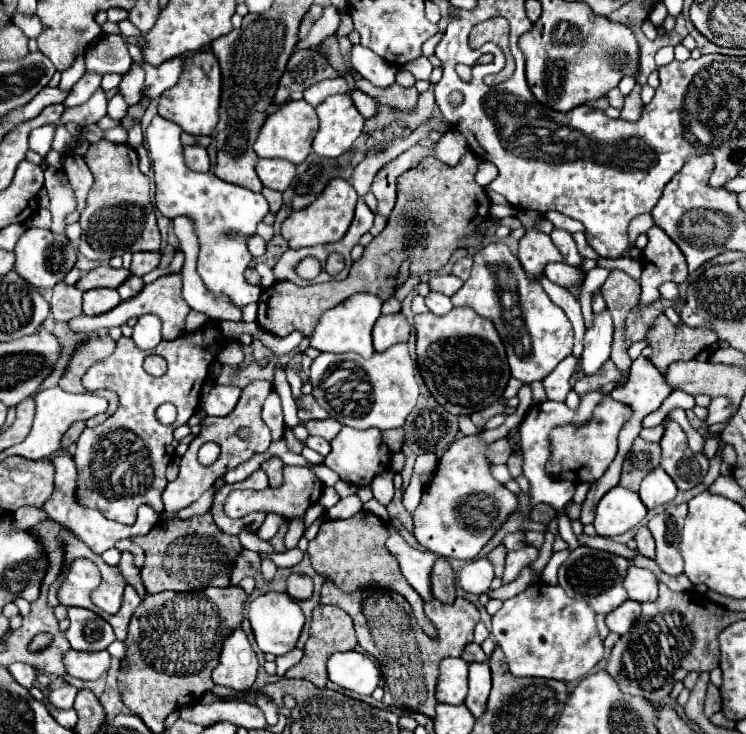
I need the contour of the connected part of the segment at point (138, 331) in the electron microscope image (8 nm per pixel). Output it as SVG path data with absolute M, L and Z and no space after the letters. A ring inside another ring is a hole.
M143 315L139 317L137 325L133 327L133 343L139 349L153 349L161 343L161 323L155 319L155 315Z

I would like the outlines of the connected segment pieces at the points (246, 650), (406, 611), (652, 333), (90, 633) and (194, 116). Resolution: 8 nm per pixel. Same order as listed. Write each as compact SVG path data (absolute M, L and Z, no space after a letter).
M237 627L223 641L219 663L213 669L213 683L237 691L247 691L257 677L257 667L257 655L243 629Z
M327 581L321 589L323 605L335 605L351 615L357 631L359 645L377 659L381 665L385 685L389 687L395 707L419 711L427 717L435 715L435 683L439 675L439 663L445 657L459 657L463 647L473 641L473 629L479 623L479 611L473 603L467 599L455 599L453 603L441 603L437 599L431 599L425 603L425 613L429 621L437 627L437 639L427 637L419 625L415 623L415 617L411 615L409 603L395 603L393 593L383 589L363 589L355 595L345 595L335 587L331 581Z
M659 315L647 329L645 341L653 349L649 361L665 375L671 363L695 359L703 349L717 343L719 337L711 329L673 325L665 315Z
M67 607L67 617L71 621L67 629L67 641L77 651L101 651L115 641L111 625L93 613L91 609Z
M205 49L185 57L177 85L163 91L159 99L159 115L169 121L175 121L189 135L212 136L219 121L219 101L221 101L219 61L215 61L215 55L209 49Z

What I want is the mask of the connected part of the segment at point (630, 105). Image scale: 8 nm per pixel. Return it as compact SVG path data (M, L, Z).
M637 83L635 89L625 97L625 105L621 109L621 119L627 119L627 121L637 121L641 117L641 111L643 111L643 101L639 97L639 91L641 91L641 85Z

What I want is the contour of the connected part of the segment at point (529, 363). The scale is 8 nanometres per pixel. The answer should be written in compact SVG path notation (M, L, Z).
M491 243L479 249L473 261L471 277L451 297L451 303L455 307L471 307L477 315L495 323L507 351L511 377L527 385L543 381L567 355L571 355L573 329L569 319L549 299L539 283L531 283L527 279L519 259L505 243Z

